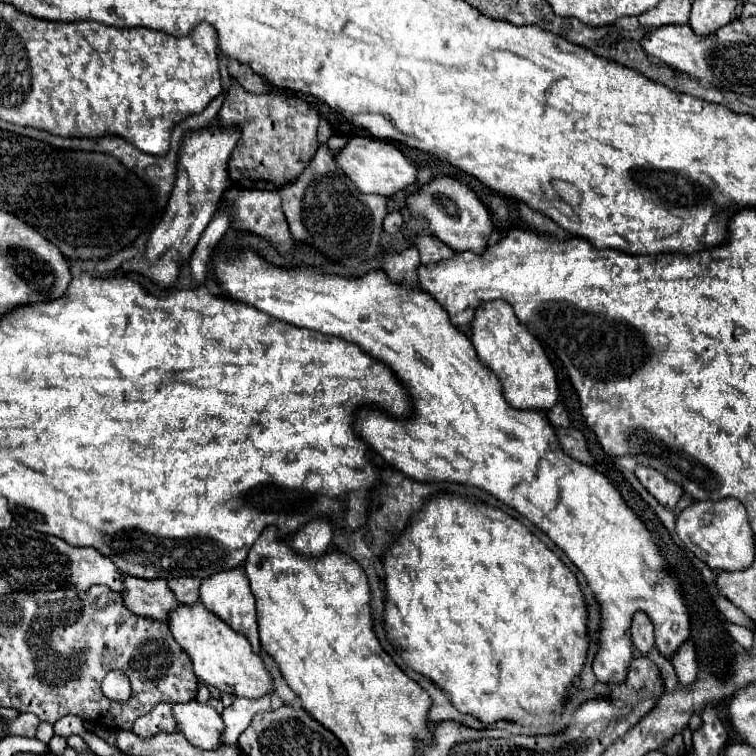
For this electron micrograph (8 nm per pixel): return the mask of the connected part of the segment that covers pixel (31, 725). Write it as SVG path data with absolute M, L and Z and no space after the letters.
M20 713L14 721L4 719L4 735L22 735L22 737L34 737L38 727L38 717L32 713Z

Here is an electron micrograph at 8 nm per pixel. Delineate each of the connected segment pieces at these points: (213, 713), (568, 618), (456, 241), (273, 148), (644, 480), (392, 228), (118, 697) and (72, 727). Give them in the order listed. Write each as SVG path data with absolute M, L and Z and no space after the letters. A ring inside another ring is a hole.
M188 701L188 703L178 703L172 707L180 733L184 737L200 747L200 749L218 749L224 745L222 741L222 727L224 721L216 709L210 705L202 705L198 701Z
M434 495L430 497L422 511L412 519L410 527L402 531L402 535L396 537L396 543L390 543L390 547L384 553L384 569L386 569L386 631L390 641L400 651L404 663L414 669L416 673L432 679L440 689L448 695L452 705L476 717L478 721L490 725L496 721L512 721L518 725L546 725L556 713L562 713L564 703L568 701L570 687L580 677L588 653L588 611L584 593L578 585L576 575L536 537L532 535L520 521L506 515L504 511L484 505L480 501L468 501L458 495Z
M438 177L430 181L424 189L416 191L406 199L408 209L412 215L422 215L428 219L432 233L442 239L450 249L462 253L472 251L476 255L482 255L488 247L488 237L494 229L492 217L488 209L482 205L482 201L474 195L472 189L468 189L464 183L452 179L452 177Z
M232 81L218 113L218 125L220 119L224 127L240 129L240 139L228 159L228 177L240 189L278 191L306 169L320 147L316 137L318 111L300 97L288 97L276 89L270 93L248 93L240 83Z
M636 465L636 477L640 479L640 483L668 509L674 509L678 499L682 497L682 487L674 481L668 481L662 473L654 471L652 467L646 465Z
M392 211L392 213L388 213L388 217L384 219L384 231L386 233L398 233L400 231L400 227L402 227L402 223L404 223L404 217L402 217L402 213L400 211Z
M110 671L102 681L102 693L110 701L118 701L118 703L124 703L126 699L130 699L130 681L126 679L126 673Z
M64 715L62 719L58 719L54 723L54 733L62 735L62 737L80 735L84 741L88 741L88 737L90 737L90 731L84 729L84 721L78 715Z

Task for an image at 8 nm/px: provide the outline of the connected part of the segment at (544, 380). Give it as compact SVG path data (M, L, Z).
M490 301L478 307L472 321L472 343L482 363L498 375L504 387L504 397L512 407L538 411L554 407L558 399L558 383L552 363L546 357L540 341L516 319L508 303Z

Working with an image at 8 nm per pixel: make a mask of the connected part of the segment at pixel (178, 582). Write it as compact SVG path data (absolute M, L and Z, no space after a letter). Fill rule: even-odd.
M168 579L168 587L184 605L194 605L200 601L200 583L200 579Z

